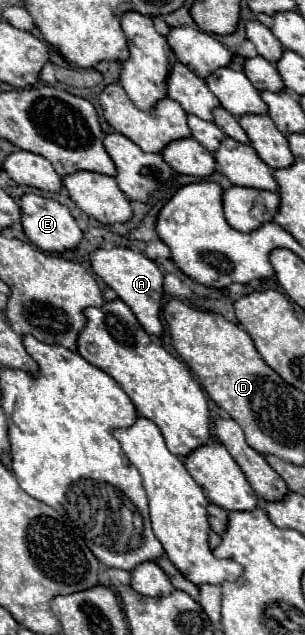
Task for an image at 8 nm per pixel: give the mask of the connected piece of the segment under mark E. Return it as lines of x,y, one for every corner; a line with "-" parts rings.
26,193
20,197
20,209
20,221
26,237
42,251
62,253
76,247
82,239
82,231
74,217
58,201
44,199
36,193

